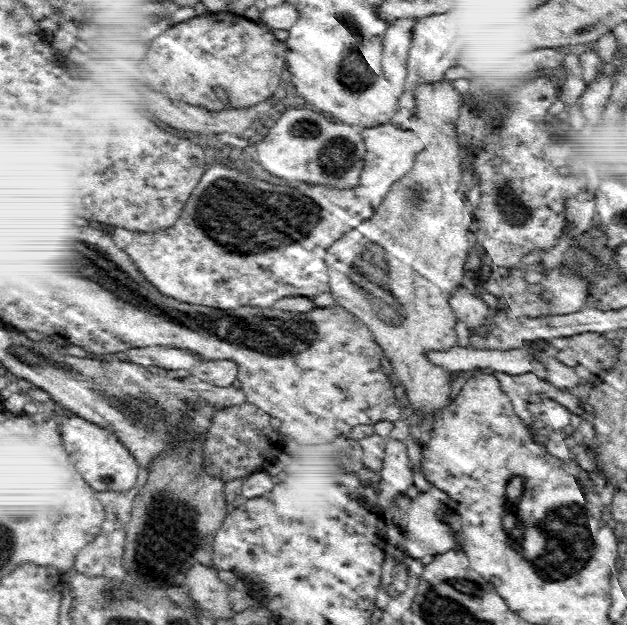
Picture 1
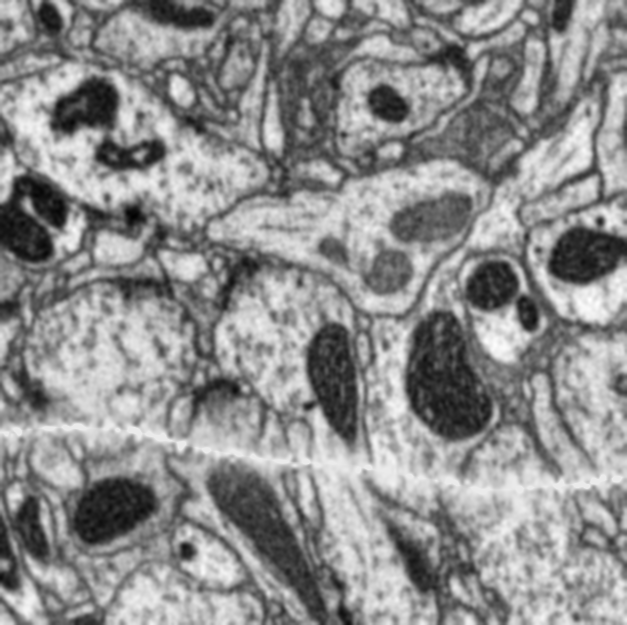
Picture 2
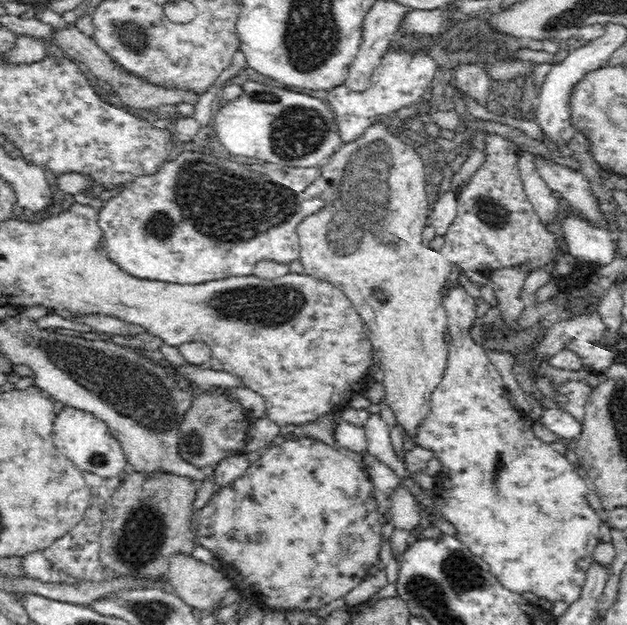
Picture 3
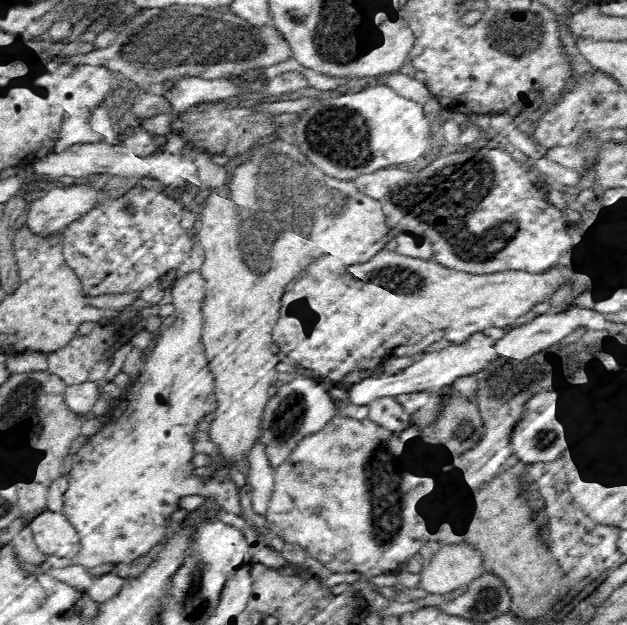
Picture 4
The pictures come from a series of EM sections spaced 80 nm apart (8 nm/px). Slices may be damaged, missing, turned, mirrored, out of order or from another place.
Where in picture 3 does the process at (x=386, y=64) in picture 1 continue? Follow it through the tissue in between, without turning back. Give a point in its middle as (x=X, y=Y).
(x=381, y=22)

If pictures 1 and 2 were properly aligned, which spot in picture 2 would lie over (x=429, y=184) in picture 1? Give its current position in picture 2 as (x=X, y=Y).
(x=450, y=188)

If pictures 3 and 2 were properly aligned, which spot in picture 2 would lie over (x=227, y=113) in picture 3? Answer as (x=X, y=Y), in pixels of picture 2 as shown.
(x=523, y=361)

